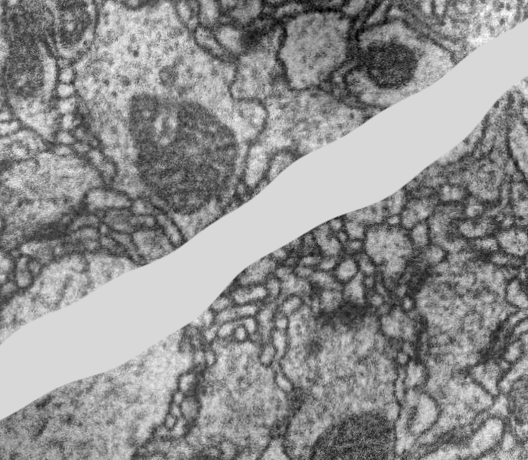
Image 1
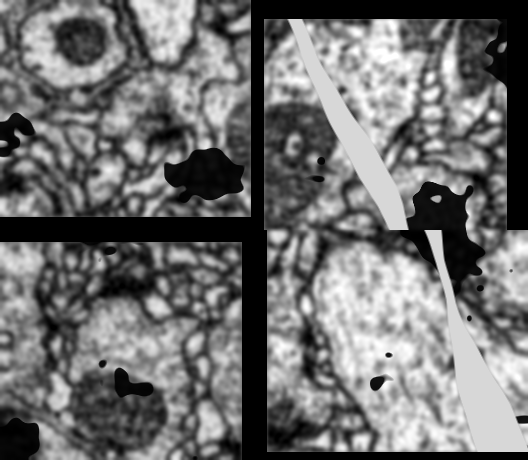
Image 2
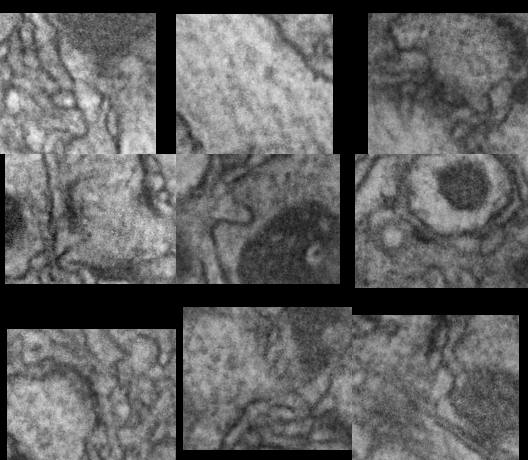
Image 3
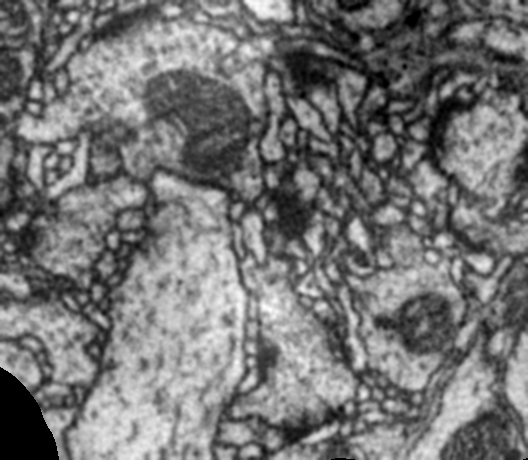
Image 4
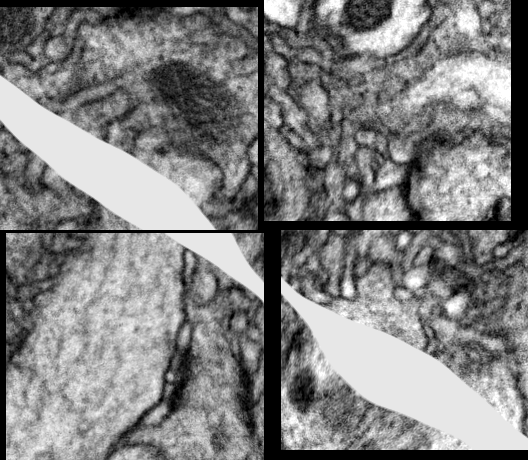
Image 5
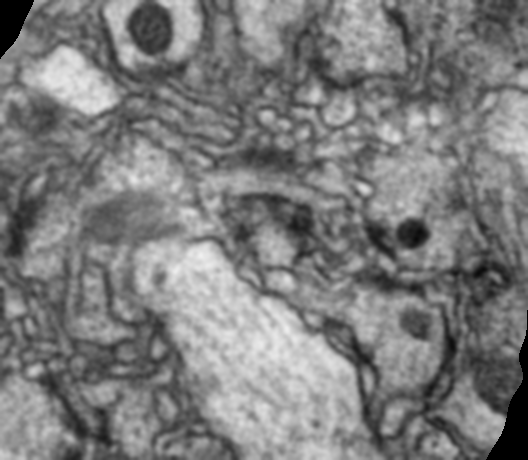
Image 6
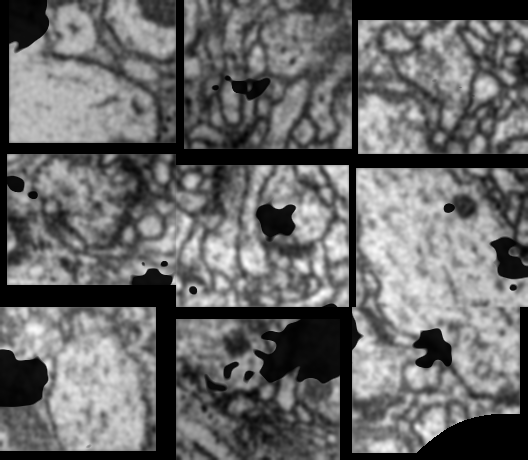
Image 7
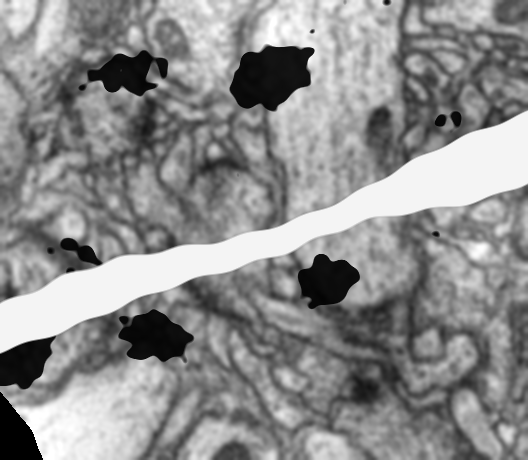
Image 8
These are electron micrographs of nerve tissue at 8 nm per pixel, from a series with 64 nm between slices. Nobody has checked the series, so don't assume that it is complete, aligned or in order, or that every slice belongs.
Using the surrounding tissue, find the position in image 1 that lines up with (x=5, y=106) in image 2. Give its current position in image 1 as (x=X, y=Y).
(x=493, y=188)

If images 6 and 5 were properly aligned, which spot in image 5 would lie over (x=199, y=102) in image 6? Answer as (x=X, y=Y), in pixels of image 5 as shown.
(x=324, y=87)

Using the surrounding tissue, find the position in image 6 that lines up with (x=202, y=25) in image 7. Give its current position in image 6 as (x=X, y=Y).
(x=150, y=75)

